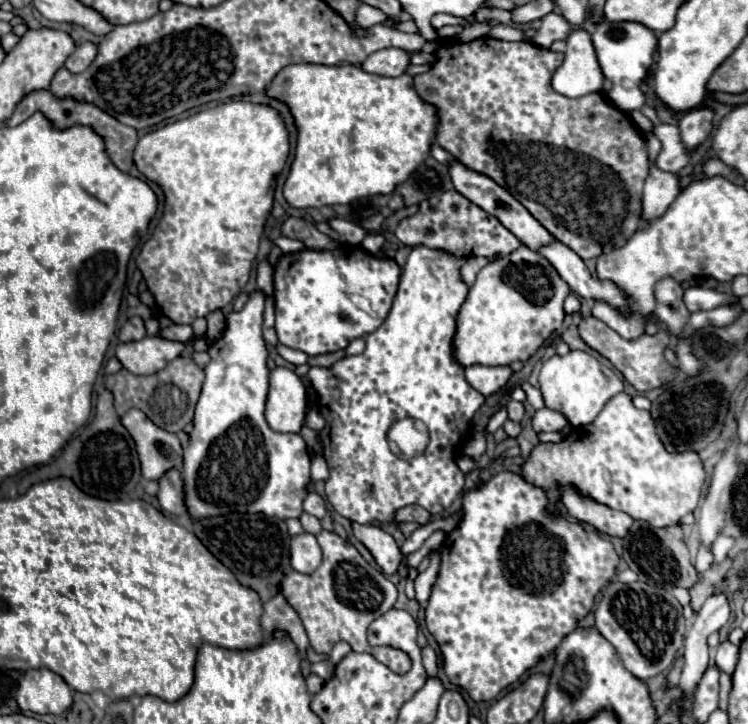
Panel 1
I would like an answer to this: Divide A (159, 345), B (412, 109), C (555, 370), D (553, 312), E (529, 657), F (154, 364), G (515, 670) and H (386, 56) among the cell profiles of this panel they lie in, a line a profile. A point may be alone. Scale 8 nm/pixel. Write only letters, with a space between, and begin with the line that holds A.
A F
B
C
D
E G
H

